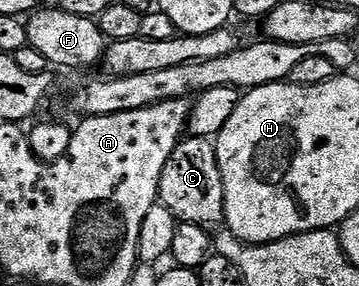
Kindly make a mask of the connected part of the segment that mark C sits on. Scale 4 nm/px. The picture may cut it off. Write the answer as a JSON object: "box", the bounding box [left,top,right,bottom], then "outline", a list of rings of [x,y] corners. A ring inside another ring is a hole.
{"box":[158,136,224,228],"outline":[[[188,136],[176,145],[170,160],[166,160],[166,168],[162,168],[158,202],[170,208],[177,223],[189,222],[213,228],[224,222],[224,185],[213,139]]]}

